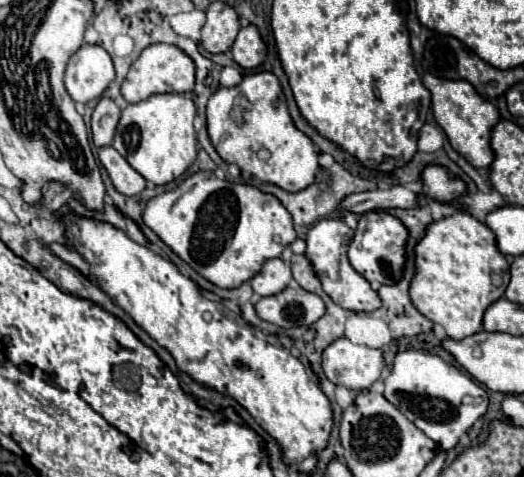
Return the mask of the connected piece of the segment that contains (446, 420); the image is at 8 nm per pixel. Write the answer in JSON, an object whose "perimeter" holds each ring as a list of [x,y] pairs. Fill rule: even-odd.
{"perimeter":[[[404,350],[394,356],[392,372],[384,380],[384,398],[394,404],[410,422],[414,422],[418,430],[432,438],[442,450],[454,448],[460,436],[466,434],[488,408],[486,392],[470,376],[452,364],[446,364],[438,356],[418,350]],[[466,394],[480,398],[480,404],[462,404]]]}

